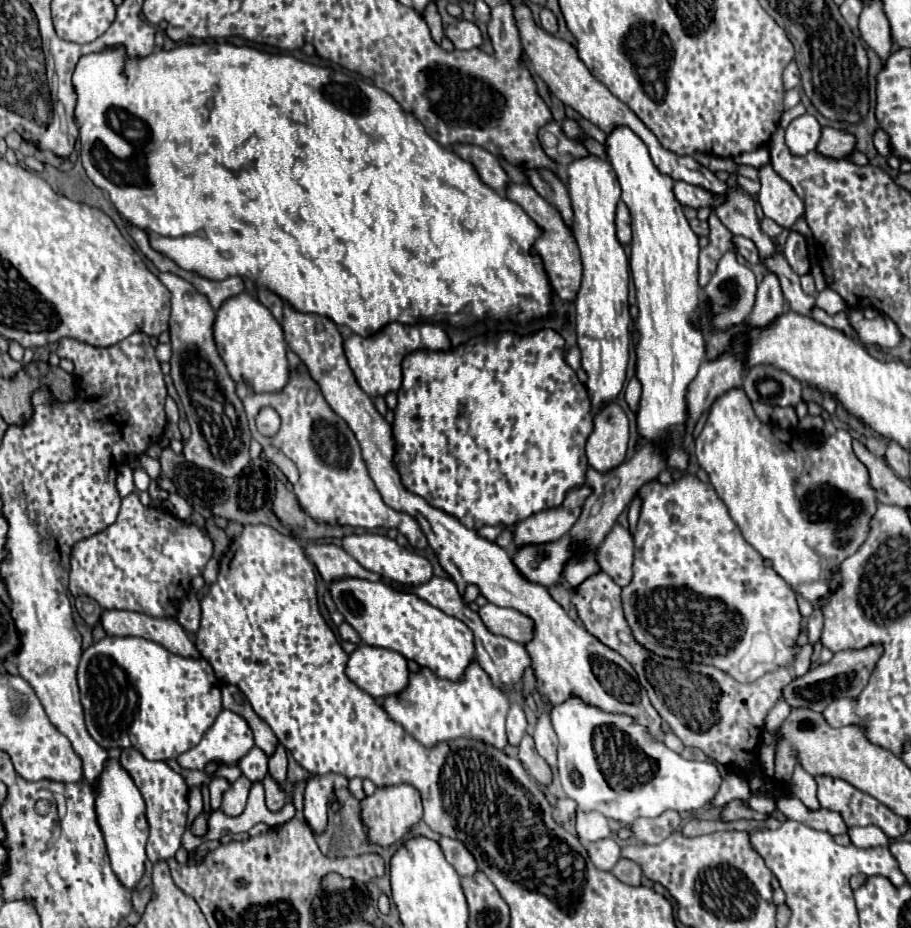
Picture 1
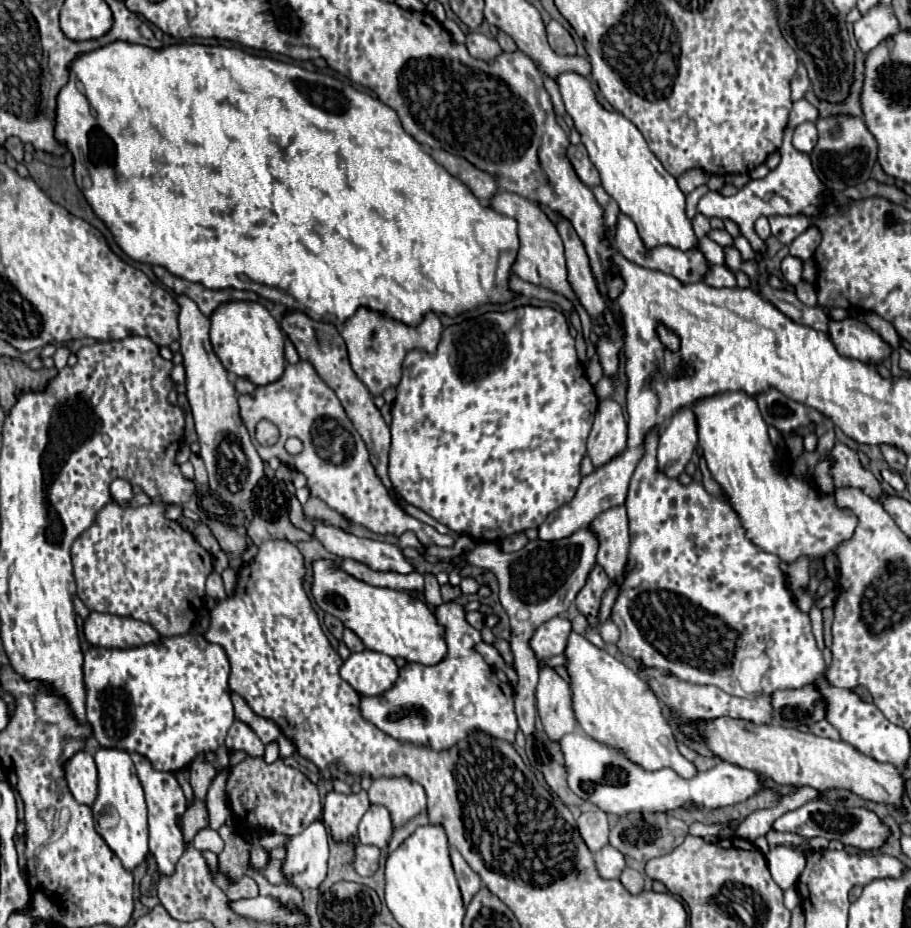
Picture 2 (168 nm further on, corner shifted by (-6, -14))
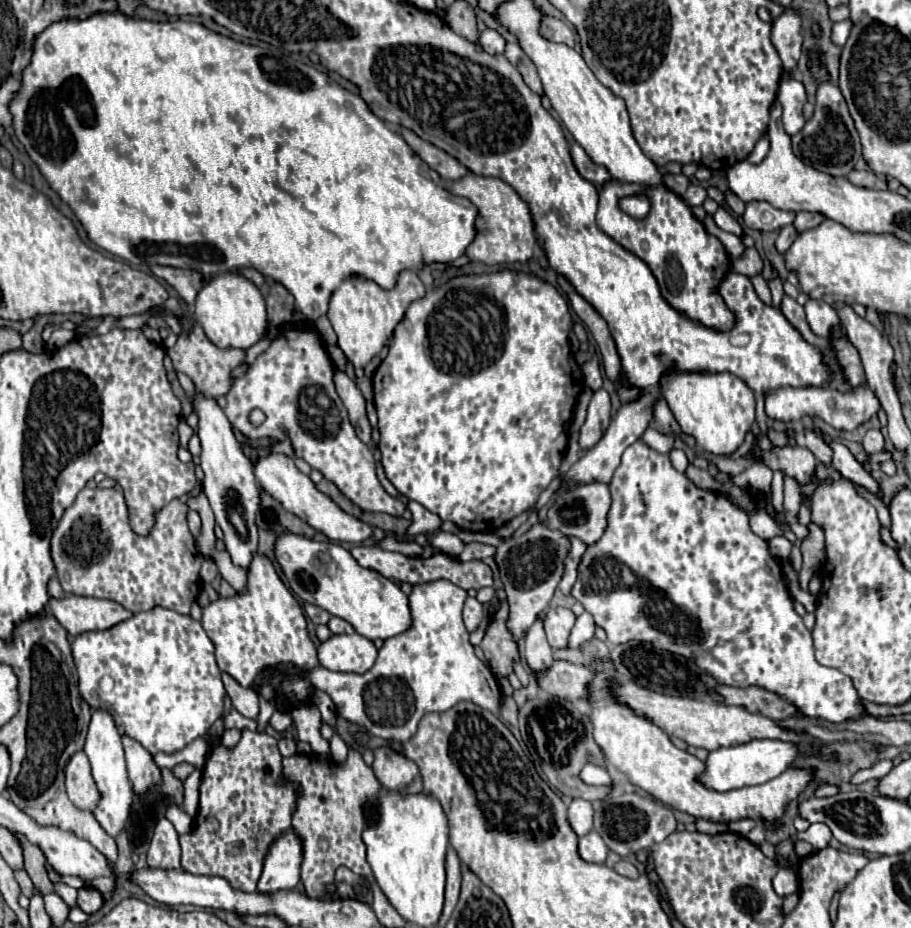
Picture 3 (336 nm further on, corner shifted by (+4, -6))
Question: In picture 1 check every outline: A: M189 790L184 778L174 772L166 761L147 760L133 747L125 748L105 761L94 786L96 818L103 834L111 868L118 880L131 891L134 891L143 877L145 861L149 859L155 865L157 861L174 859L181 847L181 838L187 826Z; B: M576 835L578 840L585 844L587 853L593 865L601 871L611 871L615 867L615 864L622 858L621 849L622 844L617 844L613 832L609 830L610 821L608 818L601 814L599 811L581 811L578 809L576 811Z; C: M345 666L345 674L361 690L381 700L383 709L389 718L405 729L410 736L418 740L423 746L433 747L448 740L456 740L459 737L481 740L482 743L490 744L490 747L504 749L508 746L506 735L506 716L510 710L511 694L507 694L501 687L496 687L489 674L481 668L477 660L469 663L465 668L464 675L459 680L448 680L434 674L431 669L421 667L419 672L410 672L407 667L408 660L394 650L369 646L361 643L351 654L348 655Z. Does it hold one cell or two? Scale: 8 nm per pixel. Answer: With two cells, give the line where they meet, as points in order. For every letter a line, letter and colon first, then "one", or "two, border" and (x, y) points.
A: two, border (118, 754), (121, 766), (130, 775), (145, 804), (148, 825), (145, 854), (148, 858)
B: two, border (612, 836), (596, 839), (585, 844)
C: two, border (410, 672), (406, 684), (397, 693), (389, 694), (381, 700)

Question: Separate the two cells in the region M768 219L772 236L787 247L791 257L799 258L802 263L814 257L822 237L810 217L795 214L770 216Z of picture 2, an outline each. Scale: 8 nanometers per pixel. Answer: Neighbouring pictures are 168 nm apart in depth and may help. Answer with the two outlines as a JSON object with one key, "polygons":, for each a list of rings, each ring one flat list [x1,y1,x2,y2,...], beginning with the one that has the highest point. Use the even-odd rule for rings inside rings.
{"polygons":[[[805,214,770,216,769,225,772,236,779,239,785,247,790,245,795,238,803,234,809,226,812,226,810,217]],[[809,226,803,234,799,235,795,240,787,247,790,251,790,256,799,258,804,263,811,257,814,257,814,253,821,243,822,237,816,226]]]}

